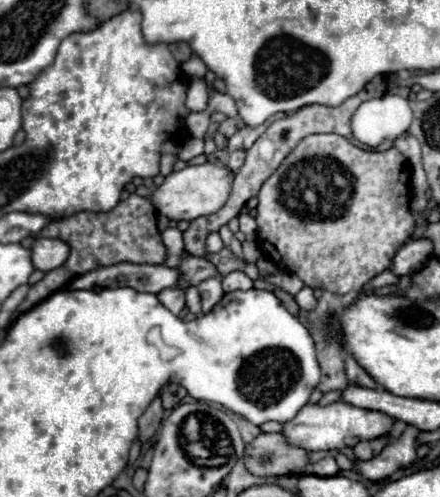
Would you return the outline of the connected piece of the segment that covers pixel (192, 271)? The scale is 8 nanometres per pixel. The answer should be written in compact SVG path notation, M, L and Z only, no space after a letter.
M187 257L179 265L179 271L181 271L181 281L179 281L181 287L199 285L201 281L205 281L209 277L221 277L217 273L217 267L209 259L203 259L203 257Z

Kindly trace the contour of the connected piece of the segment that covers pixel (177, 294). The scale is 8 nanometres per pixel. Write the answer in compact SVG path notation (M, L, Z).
M179 287L163 289L157 297L159 297L159 301L161 301L173 315L179 315L179 311L185 307L185 293L183 293L183 289L179 289Z

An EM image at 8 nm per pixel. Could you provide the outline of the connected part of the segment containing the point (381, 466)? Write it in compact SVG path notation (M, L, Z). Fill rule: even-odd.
M412 425L401 433L401 437L393 439L377 457L369 461L357 461L353 463L353 471L363 475L369 481L383 481L391 477L399 467L405 467L416 460L417 442L416 432L419 432Z

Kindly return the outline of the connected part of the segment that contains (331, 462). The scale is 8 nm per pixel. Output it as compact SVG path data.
M327 455L327 457L323 457L321 461L309 465L309 473L313 473L313 475L321 475L321 477L337 475L337 471L339 471L339 467L337 467L337 463L335 463L335 459L333 459L331 455Z

